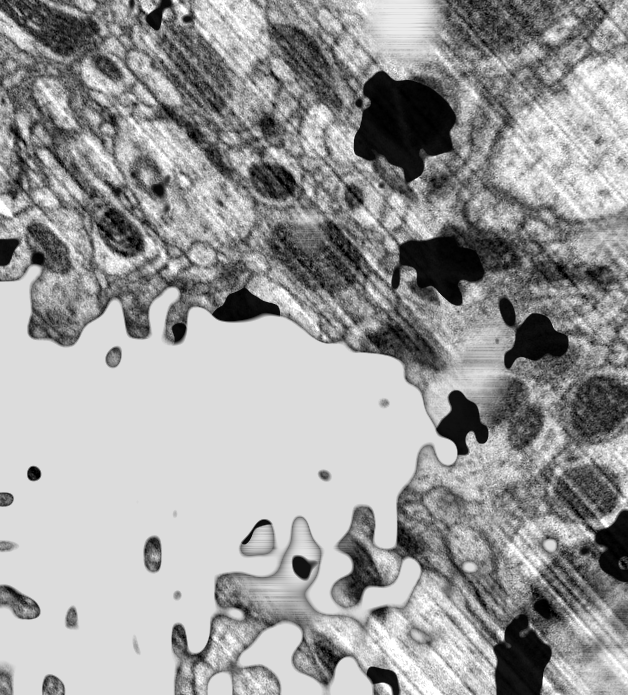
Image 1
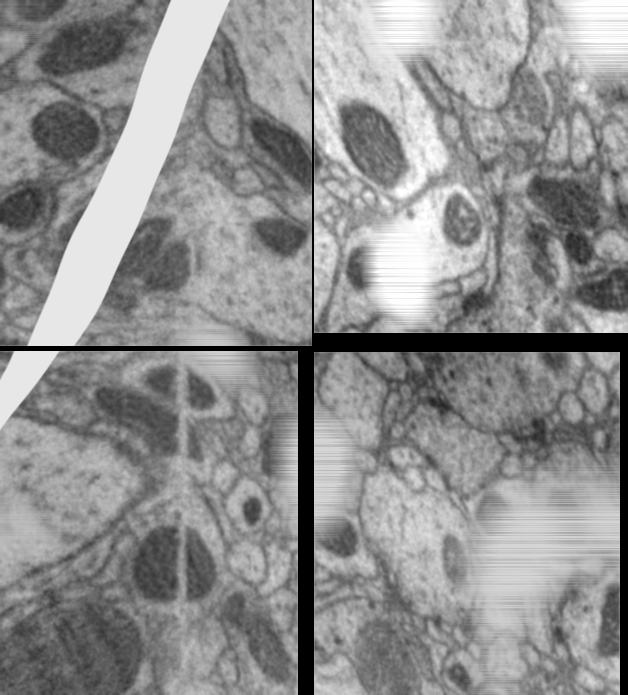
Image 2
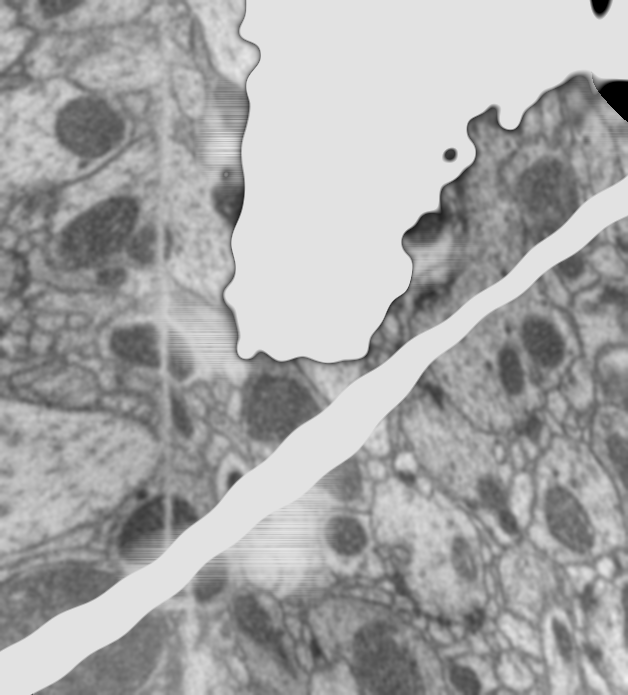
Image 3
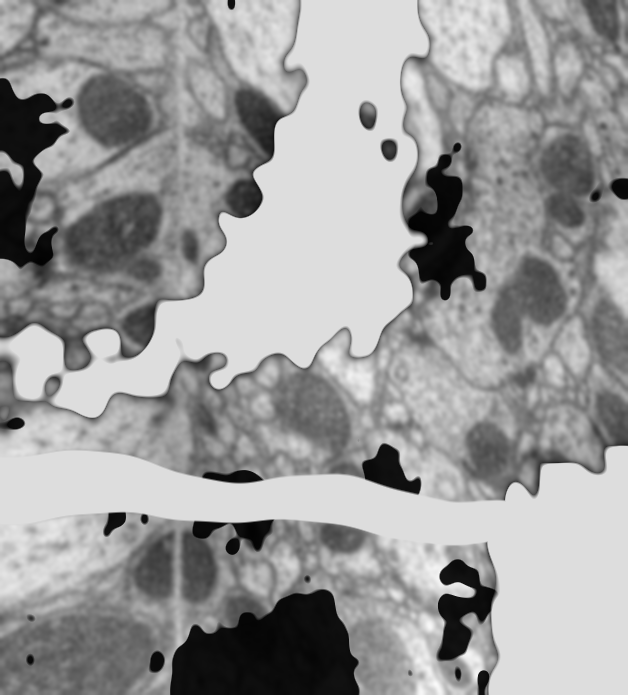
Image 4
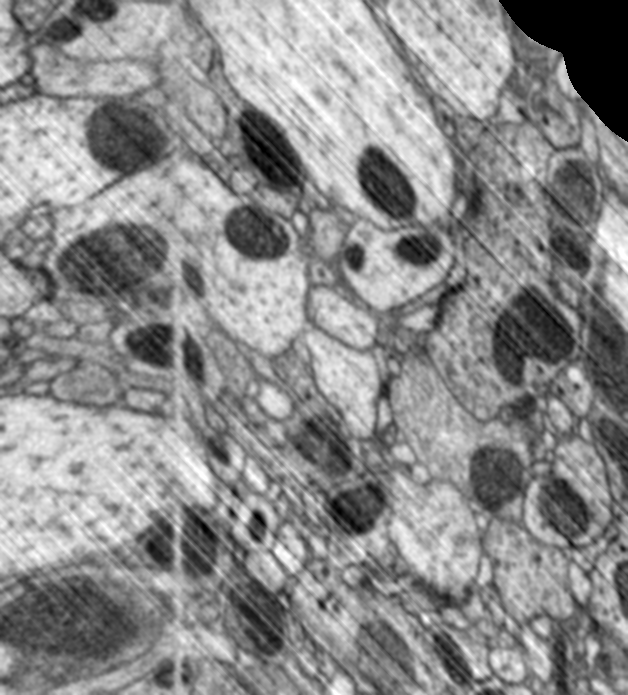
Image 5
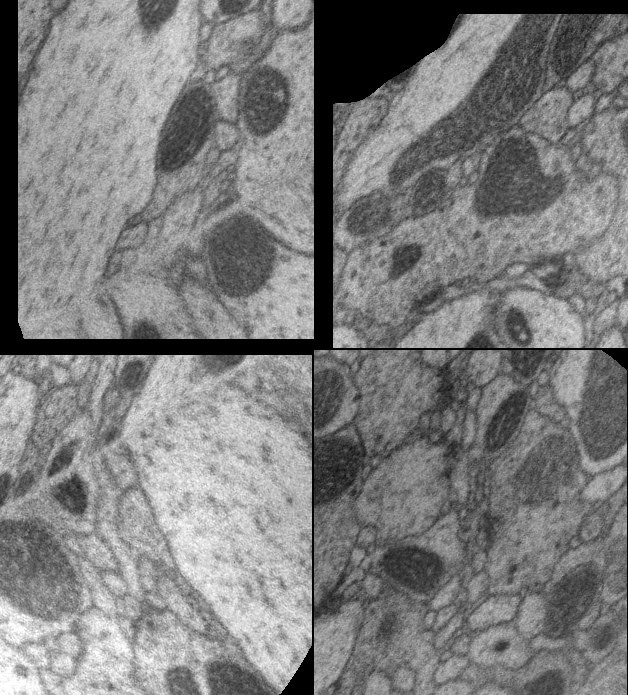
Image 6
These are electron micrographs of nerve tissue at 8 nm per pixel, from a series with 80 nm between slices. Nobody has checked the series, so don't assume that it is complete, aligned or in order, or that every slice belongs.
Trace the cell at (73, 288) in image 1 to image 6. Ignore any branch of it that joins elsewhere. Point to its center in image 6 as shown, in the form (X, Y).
(320, 391)

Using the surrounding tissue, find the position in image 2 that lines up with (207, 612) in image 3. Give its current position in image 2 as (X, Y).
(198, 611)

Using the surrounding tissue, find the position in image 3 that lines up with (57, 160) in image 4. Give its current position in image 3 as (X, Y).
(44, 171)

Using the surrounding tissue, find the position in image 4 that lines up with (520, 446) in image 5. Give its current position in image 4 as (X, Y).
(520, 418)

